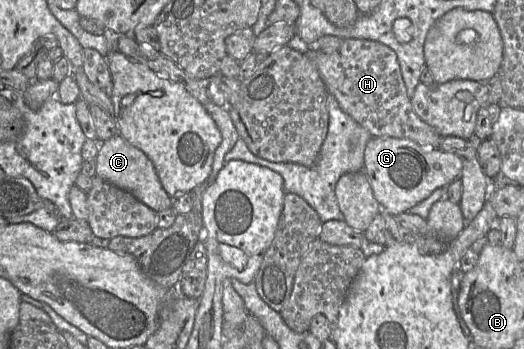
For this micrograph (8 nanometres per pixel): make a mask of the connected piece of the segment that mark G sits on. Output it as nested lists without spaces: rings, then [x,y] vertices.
[[[371,137],[364,151],[364,172],[372,187],[373,195],[391,215],[407,212],[434,190],[447,186],[460,178],[463,158],[441,150],[420,146],[407,138]]]

